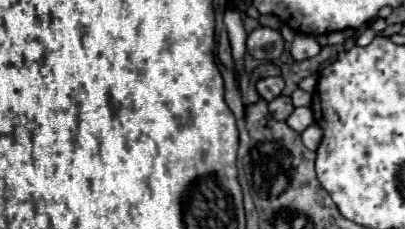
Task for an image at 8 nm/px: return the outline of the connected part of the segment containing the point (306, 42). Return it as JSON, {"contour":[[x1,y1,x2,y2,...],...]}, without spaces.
{"contour":[[298,33,296,39,292,41,290,53,292,53,292,57,294,57,296,61,302,61,302,59,310,59,310,57,318,55,320,49,322,49,322,45,320,45,312,35,300,35,300,33]]}

